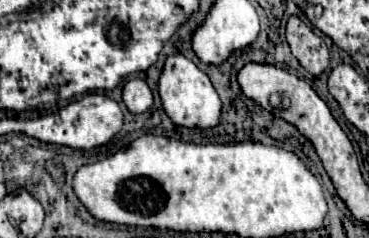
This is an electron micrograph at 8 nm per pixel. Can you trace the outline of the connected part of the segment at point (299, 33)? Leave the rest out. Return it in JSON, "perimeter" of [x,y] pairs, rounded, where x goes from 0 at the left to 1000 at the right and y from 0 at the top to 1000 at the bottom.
{"perimeter":[[[805,67],[778,84],[778,176],[789,227],[837,311],[864,311],[892,277],[892,210],[881,176]]]}

